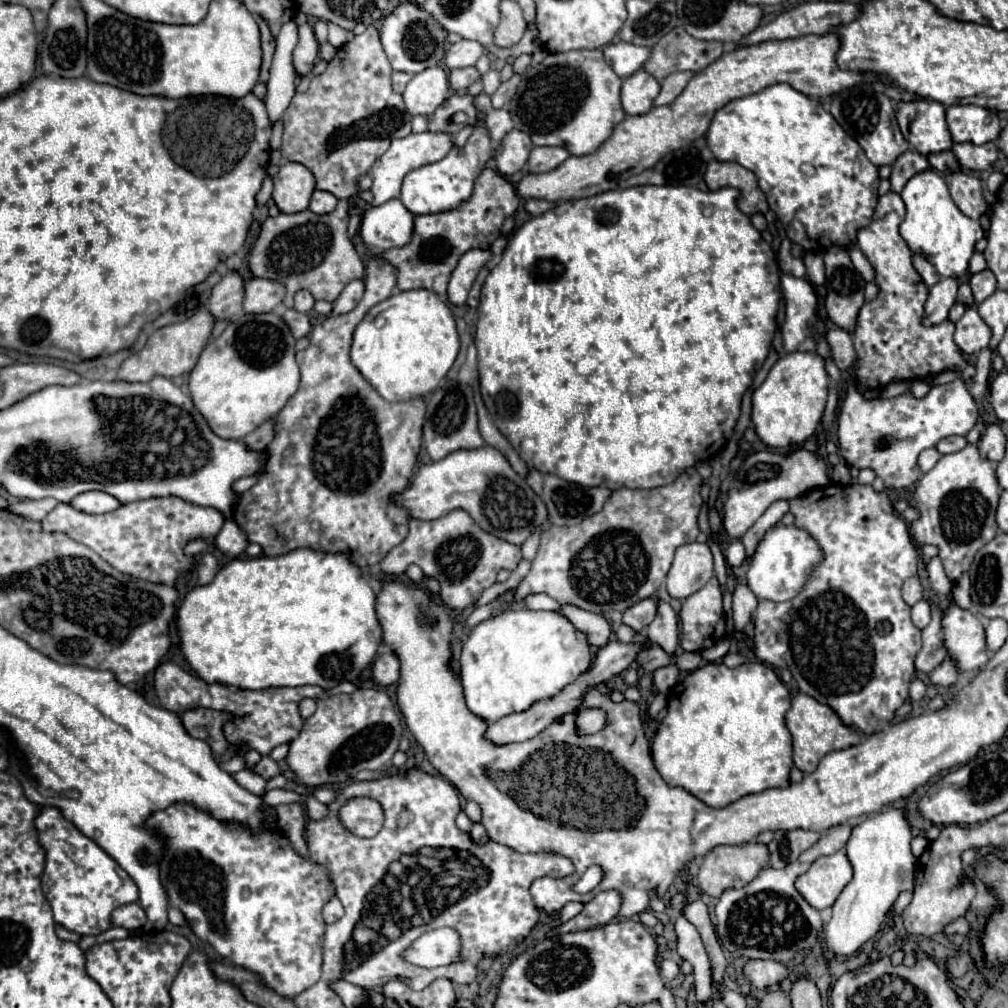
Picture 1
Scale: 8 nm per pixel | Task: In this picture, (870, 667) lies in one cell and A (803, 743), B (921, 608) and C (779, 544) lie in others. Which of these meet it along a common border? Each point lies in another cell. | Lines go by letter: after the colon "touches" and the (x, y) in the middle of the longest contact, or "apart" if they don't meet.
A: touches (833, 710)
B: touches (912, 620)
C: touches (810, 574)

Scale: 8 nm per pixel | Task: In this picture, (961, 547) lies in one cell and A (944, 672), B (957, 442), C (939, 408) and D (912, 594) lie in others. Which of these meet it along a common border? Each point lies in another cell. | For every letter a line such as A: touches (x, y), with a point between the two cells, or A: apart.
A: apart
B: touches (956, 451)
C: touches (917, 481)
D: apart

